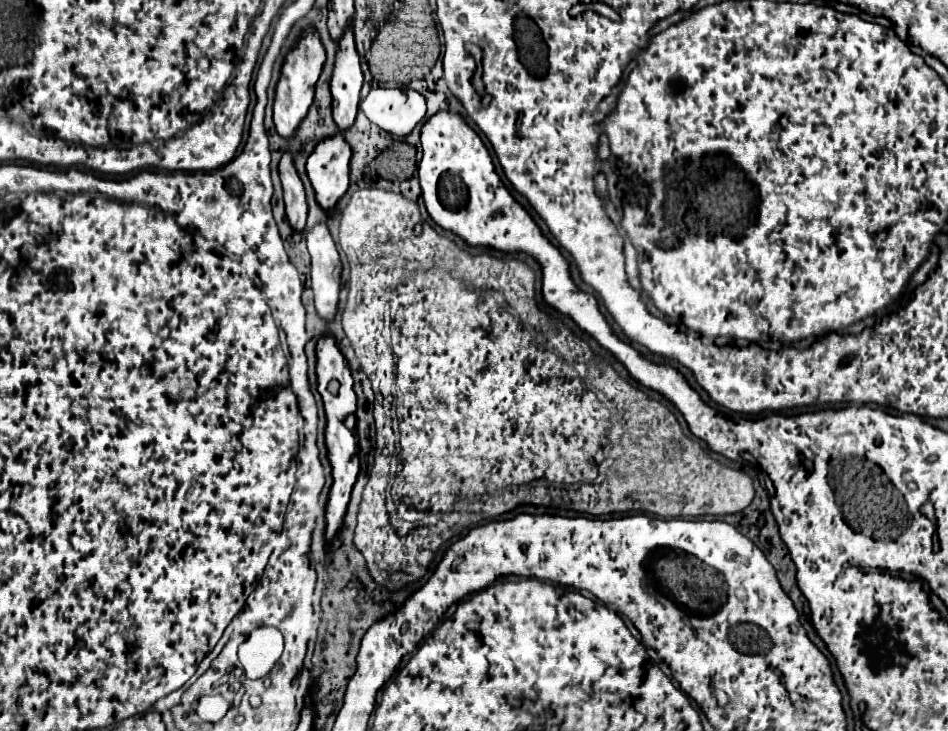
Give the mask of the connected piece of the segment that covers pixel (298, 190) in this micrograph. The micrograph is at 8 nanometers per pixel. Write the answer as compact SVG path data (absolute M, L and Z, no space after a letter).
M284 154L278 166L282 188L284 188L284 204L286 204L286 216L294 232L304 232L306 230L306 194L302 180L296 176L296 170L292 168L292 158L290 154Z

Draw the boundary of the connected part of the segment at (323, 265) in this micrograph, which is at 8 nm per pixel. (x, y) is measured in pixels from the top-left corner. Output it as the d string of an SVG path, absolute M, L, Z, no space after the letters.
M318 224L306 234L312 256L312 290L316 312L324 322L332 322L338 312L338 294L342 286L342 262L326 224Z

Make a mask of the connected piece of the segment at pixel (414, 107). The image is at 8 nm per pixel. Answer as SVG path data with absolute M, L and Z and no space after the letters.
M372 88L360 110L384 132L406 138L426 120L426 100L408 88Z

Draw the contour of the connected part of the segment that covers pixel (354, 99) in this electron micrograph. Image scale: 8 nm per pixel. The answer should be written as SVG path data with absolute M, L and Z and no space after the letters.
M352 30L338 46L338 60L332 74L330 90L332 90L332 112L334 122L340 132L346 132L354 126L358 104L360 104L360 88L362 88L362 68L360 58L354 48Z

